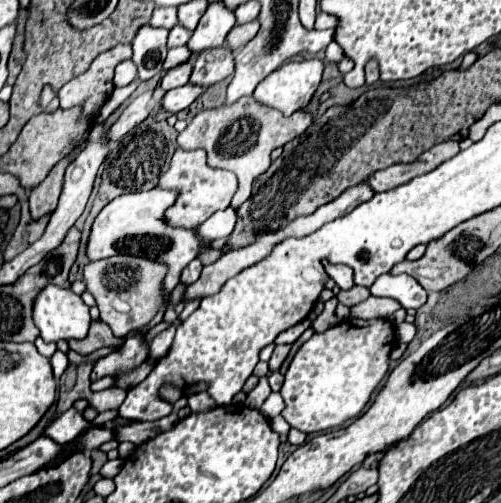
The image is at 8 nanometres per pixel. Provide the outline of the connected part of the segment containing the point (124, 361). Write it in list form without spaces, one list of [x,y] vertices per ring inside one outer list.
[[[143,334],[135,336],[135,338],[127,338],[119,350],[115,350],[113,354],[109,354],[105,358],[99,358],[93,364],[91,382],[97,382],[103,376],[133,372],[147,360],[147,356],[149,356],[149,348],[143,342]]]

